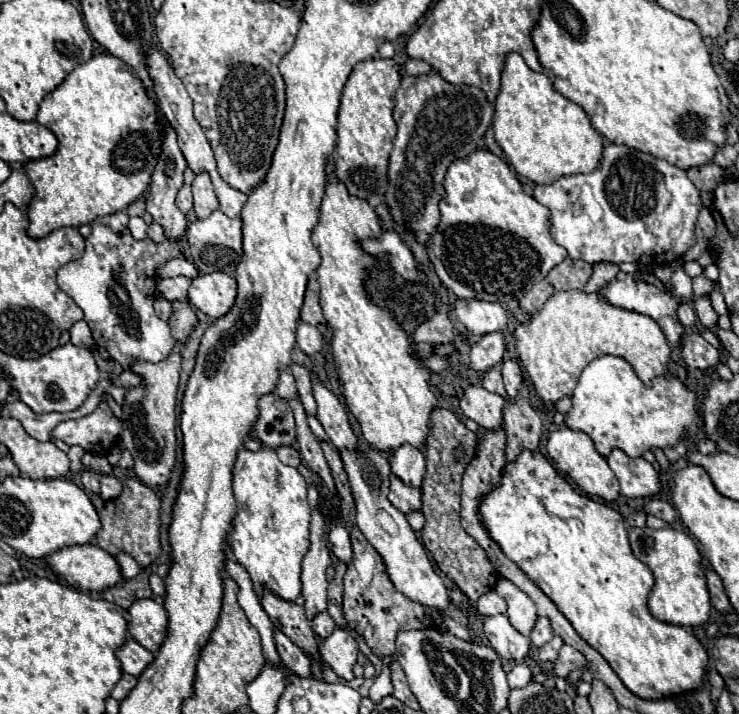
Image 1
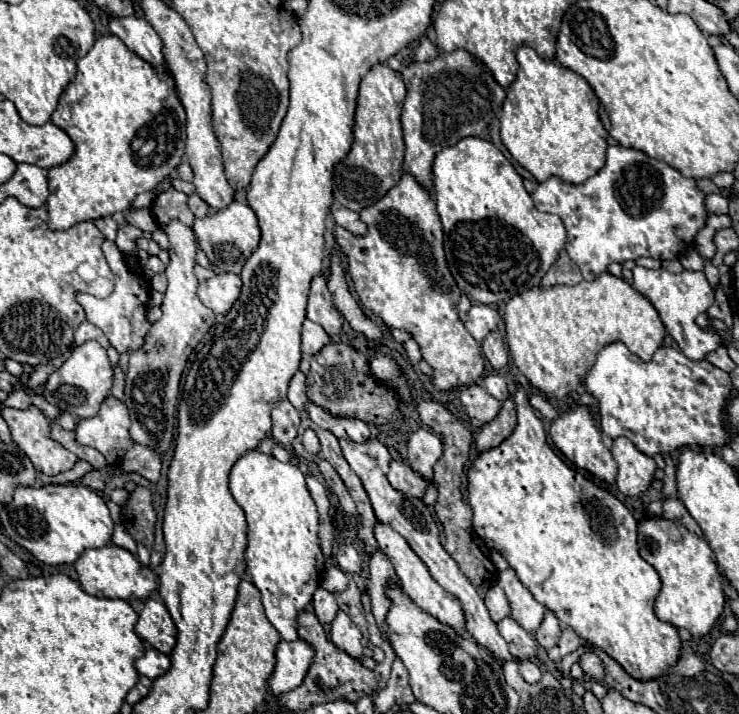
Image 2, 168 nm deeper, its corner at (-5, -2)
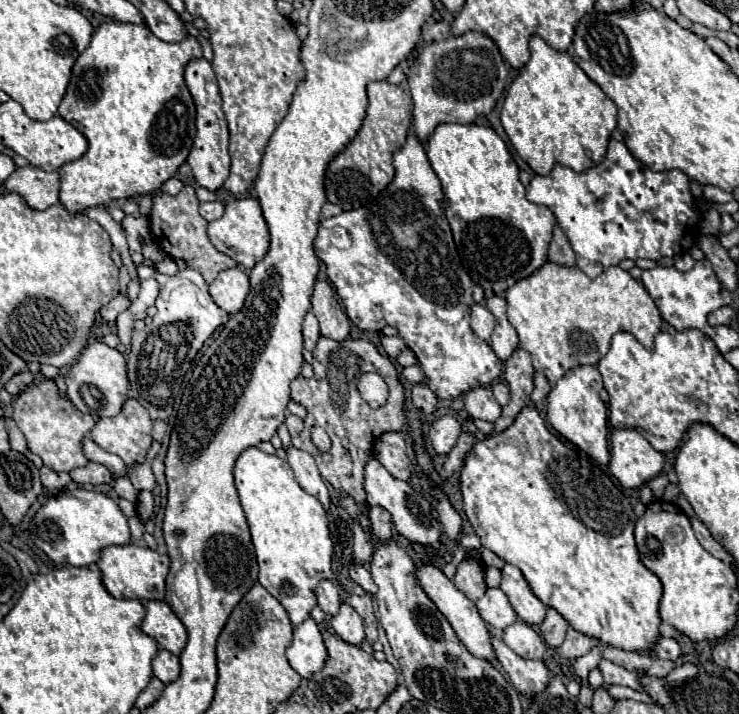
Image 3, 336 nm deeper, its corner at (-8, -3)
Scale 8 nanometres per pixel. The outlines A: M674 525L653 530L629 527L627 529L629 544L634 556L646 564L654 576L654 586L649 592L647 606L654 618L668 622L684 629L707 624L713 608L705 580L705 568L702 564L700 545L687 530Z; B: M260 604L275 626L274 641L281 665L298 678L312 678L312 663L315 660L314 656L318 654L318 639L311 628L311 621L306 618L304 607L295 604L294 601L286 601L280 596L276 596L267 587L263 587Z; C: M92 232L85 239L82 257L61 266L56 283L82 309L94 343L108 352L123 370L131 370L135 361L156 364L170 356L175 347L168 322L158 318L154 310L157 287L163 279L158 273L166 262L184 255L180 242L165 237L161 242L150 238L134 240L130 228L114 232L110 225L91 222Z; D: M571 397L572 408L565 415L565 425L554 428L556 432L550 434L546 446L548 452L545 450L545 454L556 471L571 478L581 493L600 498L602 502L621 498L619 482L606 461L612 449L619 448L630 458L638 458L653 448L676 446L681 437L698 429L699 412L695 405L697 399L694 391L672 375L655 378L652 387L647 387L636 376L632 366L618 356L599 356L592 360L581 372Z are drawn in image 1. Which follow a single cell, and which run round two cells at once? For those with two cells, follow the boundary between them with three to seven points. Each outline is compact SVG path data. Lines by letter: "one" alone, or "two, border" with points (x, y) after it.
A: one
B: two, border (275, 629), (279, 629), (304, 651), (313, 656)
C: one
D: two, border (564, 426), (577, 431), (583, 431), (591, 439), (595, 449), (605, 457)

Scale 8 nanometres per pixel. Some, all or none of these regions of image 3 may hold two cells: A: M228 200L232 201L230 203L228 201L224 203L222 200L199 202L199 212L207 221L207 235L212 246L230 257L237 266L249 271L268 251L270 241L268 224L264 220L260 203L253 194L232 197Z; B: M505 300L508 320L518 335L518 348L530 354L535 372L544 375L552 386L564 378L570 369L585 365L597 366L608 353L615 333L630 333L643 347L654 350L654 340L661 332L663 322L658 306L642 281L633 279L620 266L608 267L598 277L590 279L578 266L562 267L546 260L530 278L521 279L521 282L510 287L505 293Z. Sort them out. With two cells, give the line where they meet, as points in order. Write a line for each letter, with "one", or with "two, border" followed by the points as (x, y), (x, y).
A: two, border (225, 203), (222, 214), (218, 218), (207, 222)
B: one

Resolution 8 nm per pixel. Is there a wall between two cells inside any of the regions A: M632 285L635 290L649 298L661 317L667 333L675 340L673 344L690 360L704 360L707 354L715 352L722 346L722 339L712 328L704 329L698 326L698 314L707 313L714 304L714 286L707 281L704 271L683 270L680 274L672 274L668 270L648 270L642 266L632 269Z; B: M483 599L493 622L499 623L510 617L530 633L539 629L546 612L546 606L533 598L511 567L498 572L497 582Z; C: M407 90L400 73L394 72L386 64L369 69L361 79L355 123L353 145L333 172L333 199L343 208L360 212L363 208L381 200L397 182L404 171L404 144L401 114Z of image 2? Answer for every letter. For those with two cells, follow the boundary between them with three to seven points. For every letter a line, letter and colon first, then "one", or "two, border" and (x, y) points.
A: one
B: two, border (496, 582), (506, 596), (510, 616)
C: one

